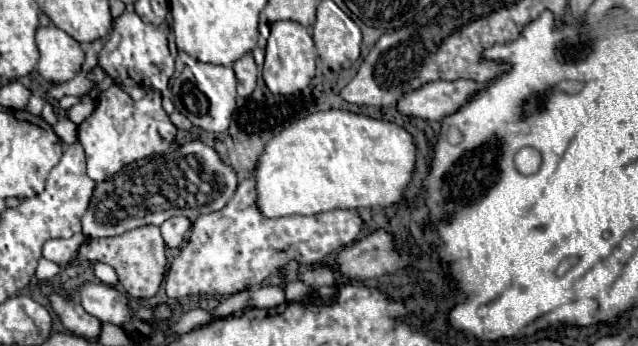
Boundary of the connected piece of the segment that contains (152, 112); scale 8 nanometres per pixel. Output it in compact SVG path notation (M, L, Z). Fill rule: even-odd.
M116 84L100 94L92 116L78 126L78 140L86 150L88 176L94 182L104 182L116 174L122 166L142 160L150 154L164 154L176 136L176 126L170 122L168 114L162 108L160 92L148 90L140 100L140 106L122 92Z

